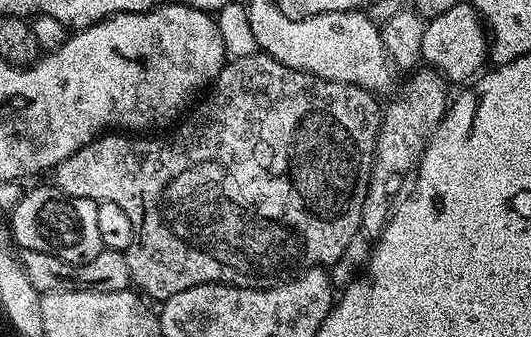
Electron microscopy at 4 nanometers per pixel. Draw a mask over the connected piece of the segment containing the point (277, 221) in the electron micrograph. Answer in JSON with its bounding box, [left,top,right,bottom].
[52,53,383,301]

